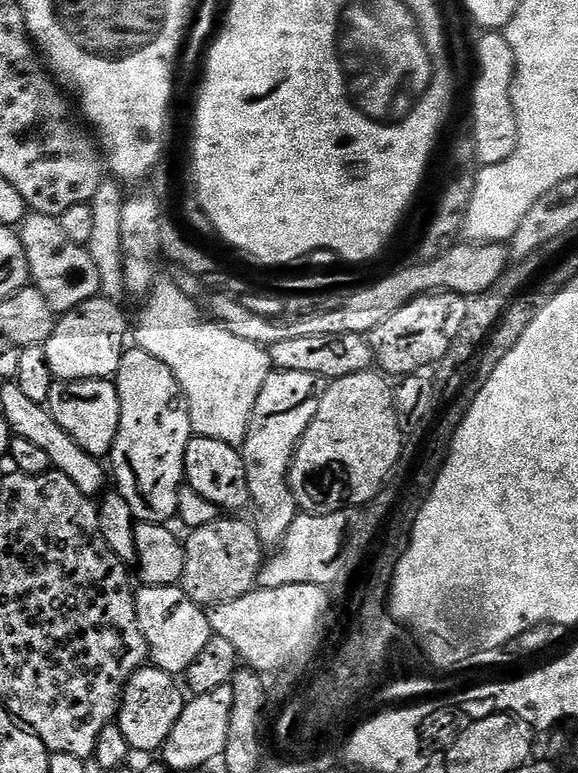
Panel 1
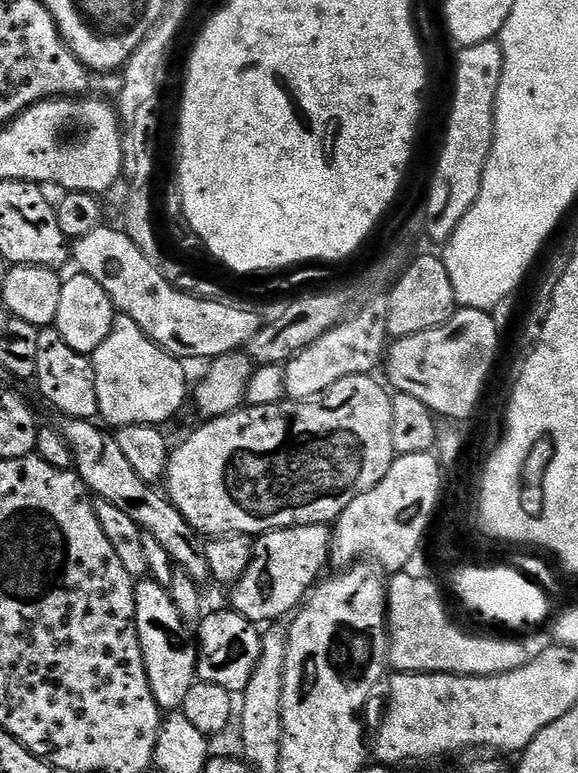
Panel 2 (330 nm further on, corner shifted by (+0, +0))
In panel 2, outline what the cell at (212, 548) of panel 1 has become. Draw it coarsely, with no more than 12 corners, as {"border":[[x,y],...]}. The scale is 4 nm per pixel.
{"border":[[332,528],[255,541],[231,611],[257,626],[295,613],[329,567]]}

